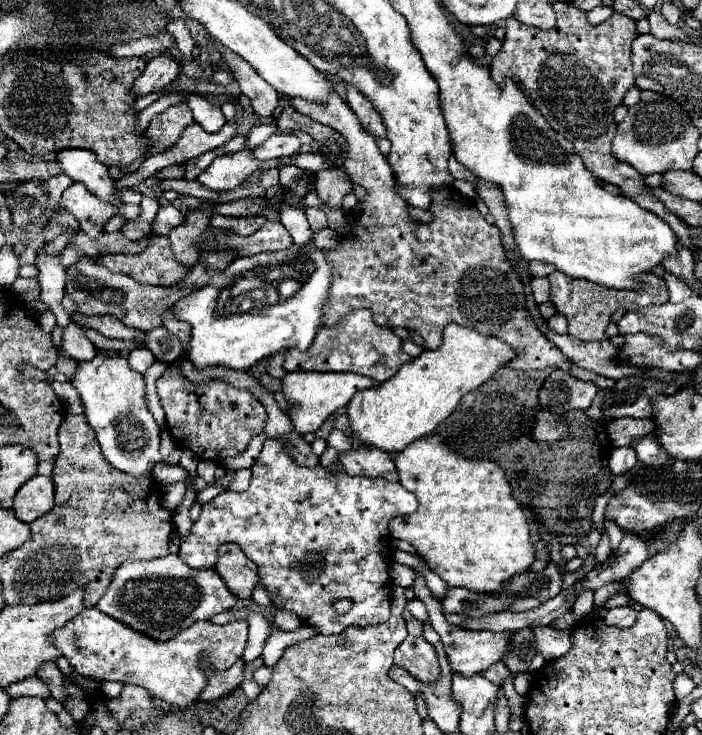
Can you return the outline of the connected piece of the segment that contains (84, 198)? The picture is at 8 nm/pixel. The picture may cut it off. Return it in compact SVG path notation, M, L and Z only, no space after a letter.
M74 182L72 186L68 186L64 190L62 208L66 208L68 212L72 212L76 216L76 220L80 222L80 230L86 232L90 238L98 238L104 232L104 224L114 214L124 214L130 220L140 216L140 206L136 206L136 208L132 206L132 210L128 210L130 206L116 208L110 202L98 200L80 182Z

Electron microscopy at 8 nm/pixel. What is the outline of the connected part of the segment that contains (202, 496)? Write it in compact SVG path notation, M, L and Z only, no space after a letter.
M208 486L208 488L204 488L204 490L200 490L198 494L196 494L196 502L200 502L200 504L206 504L206 502L210 502L214 496L218 496L220 492L224 492L224 488L222 486Z

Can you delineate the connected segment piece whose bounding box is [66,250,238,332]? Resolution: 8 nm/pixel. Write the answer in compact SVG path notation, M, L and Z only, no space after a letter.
M222 250L204 252L202 260L196 262L192 266L192 270L184 276L184 280L180 280L178 284L172 284L172 286L150 286L150 284L140 284L140 282L132 280L130 276L114 274L108 268L96 264L92 258L84 256L74 266L70 266L66 270L66 292L76 302L78 312L84 312L84 314L112 314L124 326L148 332L148 330L152 330L152 328L162 324L162 314L166 310L170 310L180 298L188 296L192 290L204 288L208 284L208 270L224 272L236 258L238 258L236 252L232 252L232 250L230 252L228 250L226 252L222 252Z

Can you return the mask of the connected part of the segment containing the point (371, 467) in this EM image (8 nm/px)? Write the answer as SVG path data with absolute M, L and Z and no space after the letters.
M360 446L340 454L340 462L344 464L350 476L370 476L370 478L384 478L390 482L398 482L398 472L392 454L374 448L374 446Z

